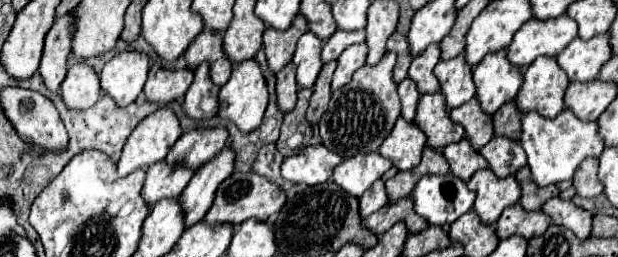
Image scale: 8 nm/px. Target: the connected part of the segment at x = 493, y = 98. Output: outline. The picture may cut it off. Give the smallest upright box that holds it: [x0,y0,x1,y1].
[472,50,522,116]

